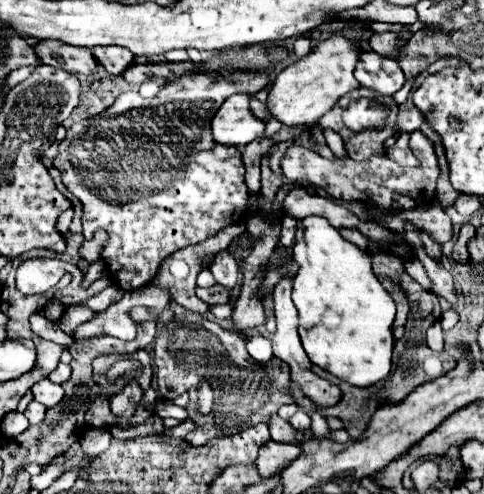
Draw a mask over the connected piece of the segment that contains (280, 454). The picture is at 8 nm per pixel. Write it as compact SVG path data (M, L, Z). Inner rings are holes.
M268 440L268 444L264 444L264 448L260 448L260 454L256 458L256 468L258 468L260 476L272 478L274 474L278 474L282 470L282 466L286 462L296 460L298 456L300 456L298 446Z

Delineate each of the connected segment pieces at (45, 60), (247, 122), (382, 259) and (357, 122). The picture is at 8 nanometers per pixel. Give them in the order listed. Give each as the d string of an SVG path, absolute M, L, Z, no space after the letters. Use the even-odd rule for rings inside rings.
M56 40L36 42L34 52L42 60L42 64L62 68L72 74L90 76L96 72L96 66L98 66L90 48L76 48L64 42L56 42Z
M234 94L212 118L212 138L222 146L246 146L264 136L264 122L250 112L246 94Z
M380 252L380 254L374 254L372 256L372 268L374 268L374 274L386 274L390 276L394 282L400 282L400 272L404 270L404 262L392 254L386 254L386 252Z
M358 98L358 100L350 102L342 120L352 132L364 132L364 130L374 130L374 128L384 128L386 114L388 114L388 110L382 104L378 104L376 100Z

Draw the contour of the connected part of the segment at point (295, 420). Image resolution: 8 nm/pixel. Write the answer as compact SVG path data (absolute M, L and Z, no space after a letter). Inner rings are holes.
M298 410L289 422L296 430L307 430L311 426L311 418L301 410Z

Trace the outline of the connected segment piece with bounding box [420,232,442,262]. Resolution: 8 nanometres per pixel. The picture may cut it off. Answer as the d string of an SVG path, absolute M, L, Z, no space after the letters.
M420 232L420 238L422 238L422 242L424 242L424 252L426 252L432 260L440 262L440 260L442 260L442 246L440 246L438 242L434 242L426 232Z

